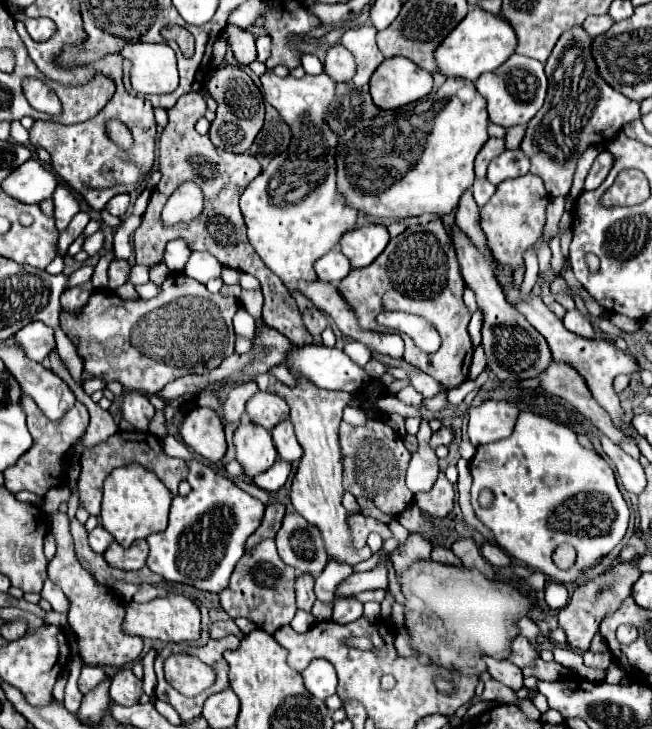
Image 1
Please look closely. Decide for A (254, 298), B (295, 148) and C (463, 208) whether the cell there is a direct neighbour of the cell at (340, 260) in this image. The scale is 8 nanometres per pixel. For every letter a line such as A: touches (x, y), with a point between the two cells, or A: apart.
A: apart
B: touches (319, 258)
C: apart

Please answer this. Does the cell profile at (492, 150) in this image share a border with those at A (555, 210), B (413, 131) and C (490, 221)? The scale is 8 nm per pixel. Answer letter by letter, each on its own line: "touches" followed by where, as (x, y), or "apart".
A: apart
B: touches (476, 155)
C: apart

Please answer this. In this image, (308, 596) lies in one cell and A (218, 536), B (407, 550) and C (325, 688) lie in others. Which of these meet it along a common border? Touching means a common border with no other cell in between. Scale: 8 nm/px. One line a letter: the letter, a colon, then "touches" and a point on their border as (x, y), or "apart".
A: apart
B: apart
C: apart

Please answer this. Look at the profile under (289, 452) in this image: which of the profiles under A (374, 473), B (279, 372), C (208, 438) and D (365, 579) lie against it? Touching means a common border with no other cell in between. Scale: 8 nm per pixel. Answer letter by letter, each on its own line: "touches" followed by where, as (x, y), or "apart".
A: apart
B: apart
C: apart
D: apart

